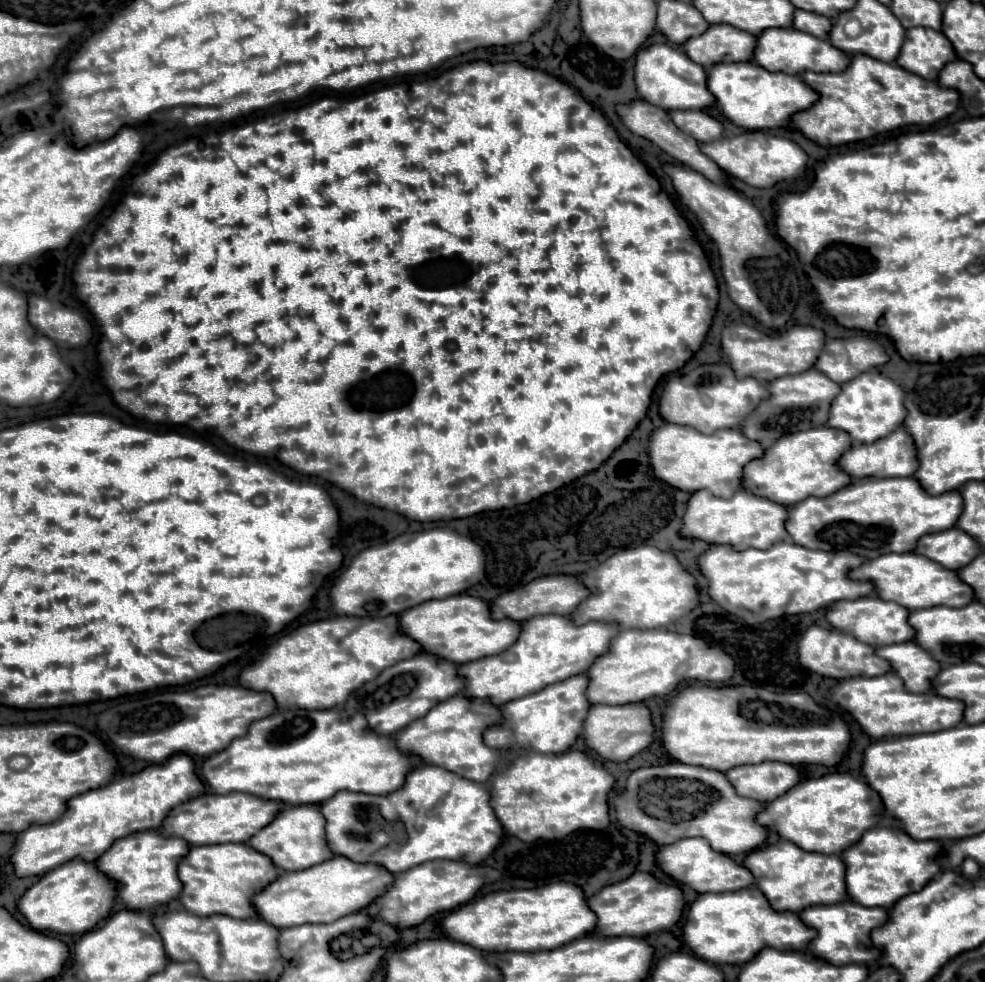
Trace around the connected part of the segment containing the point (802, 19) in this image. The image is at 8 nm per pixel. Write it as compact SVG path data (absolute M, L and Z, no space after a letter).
M796 10L794 12L794 22L792 26L800 32L812 34L816 38L828 38L828 32L832 28L832 20L814 12L806 12L806 10Z

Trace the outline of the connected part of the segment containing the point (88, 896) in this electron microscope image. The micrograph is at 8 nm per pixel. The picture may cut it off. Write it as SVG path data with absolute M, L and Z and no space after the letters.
M70 860L30 886L18 902L18 912L26 918L28 926L46 934L84 934L106 918L116 898L116 882L108 880L96 870L92 862Z

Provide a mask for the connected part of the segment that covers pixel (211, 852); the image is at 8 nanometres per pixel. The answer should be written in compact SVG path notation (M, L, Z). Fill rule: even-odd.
M210 844L192 846L190 852L178 862L178 878L184 884L178 902L192 914L208 918L224 914L230 918L256 918L252 896L276 878L272 860L248 844Z

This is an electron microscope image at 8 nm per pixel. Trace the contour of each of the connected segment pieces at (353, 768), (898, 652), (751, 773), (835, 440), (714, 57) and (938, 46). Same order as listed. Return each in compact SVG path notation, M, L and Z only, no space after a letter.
M276 710L252 722L246 736L204 760L202 780L214 794L246 792L300 806L322 804L340 790L388 796L418 764L420 758L402 756L390 738L372 732L360 714L342 722L338 710Z
M912 640L876 648L876 654L890 662L908 692L930 692L930 682L940 672L940 664Z
M760 762L736 766L726 772L738 796L758 800L762 804L776 800L798 784L798 770L784 762Z
M828 426L794 432L774 442L764 450L760 458L754 458L744 466L742 486L756 496L768 498L776 504L790 506L806 500L806 496L830 496L850 482L850 476L836 468L838 456L850 448L852 440L846 432Z
M728 24L710 26L704 34L682 44L684 52L696 64L710 68L716 62L746 62L752 60L756 38Z
M910 28L906 30L906 40L896 64L924 80L936 80L938 72L954 58L956 52L942 32L932 28Z

